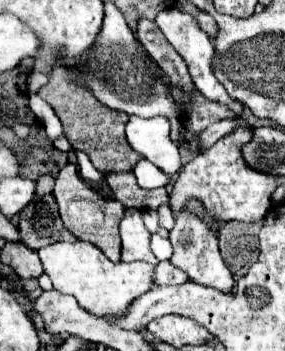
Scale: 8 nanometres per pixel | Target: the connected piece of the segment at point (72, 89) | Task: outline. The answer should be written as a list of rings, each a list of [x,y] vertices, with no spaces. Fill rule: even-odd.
[[[65,66],[55,68],[49,74],[49,82],[39,90],[39,96],[59,116],[63,130],[65,130],[65,138],[71,142],[73,150],[85,152],[91,158],[93,166],[97,170],[101,170],[103,174],[107,174],[107,172],[129,172],[137,164],[137,160],[141,160],[141,156],[135,154],[133,148],[125,140],[127,114],[115,112],[115,110],[107,108],[105,104],[99,104],[99,100],[95,100],[93,92],[87,86],[71,80],[73,76],[83,76],[83,74],[69,70]]]

